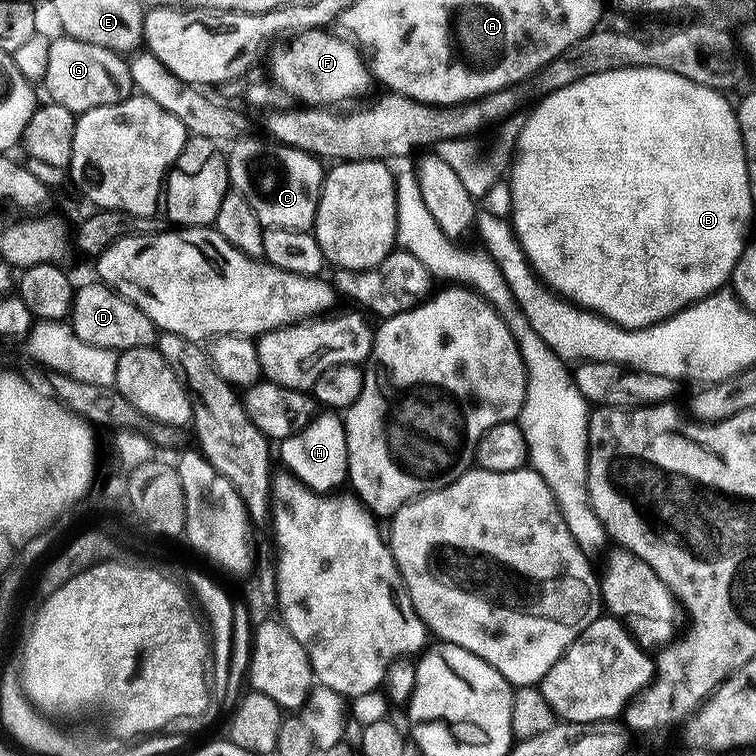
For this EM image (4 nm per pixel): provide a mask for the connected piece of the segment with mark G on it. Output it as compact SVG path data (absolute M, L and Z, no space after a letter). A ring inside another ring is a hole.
M63 34L57 37L52 40L50 59L42 81L51 103L61 104L66 106L66 110L79 114L98 106L117 104L133 95L128 60L121 53L102 46L90 46L90 42L78 42Z

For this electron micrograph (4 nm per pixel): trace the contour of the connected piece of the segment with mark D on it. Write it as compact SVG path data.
M103 282L96 284L84 284L75 289L72 297L72 311L70 323L74 334L82 338L82 342L90 342L90 346L102 346L114 350L117 354L131 348L151 348L155 345L158 329L152 323L152 319L134 302L130 302L125 296L117 294L113 288Z

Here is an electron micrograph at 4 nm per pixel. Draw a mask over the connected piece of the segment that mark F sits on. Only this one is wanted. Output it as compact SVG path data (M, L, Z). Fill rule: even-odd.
M310 28L295 33L289 39L292 41L277 54L271 79L285 97L292 99L293 96L304 106L336 106L332 104L352 100L367 90L370 68L365 57L364 60L360 57L361 49L351 39L343 40L328 31L332 30Z

